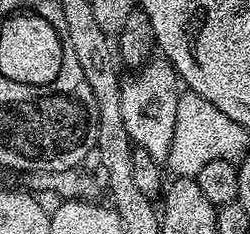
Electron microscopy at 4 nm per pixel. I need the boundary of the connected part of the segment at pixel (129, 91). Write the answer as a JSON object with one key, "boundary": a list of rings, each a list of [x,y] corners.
{"boundary":[[[161,55],[154,56],[129,75],[120,82],[123,126],[136,148],[147,151],[147,155],[158,163],[165,163],[175,134],[178,75],[173,65]]]}

